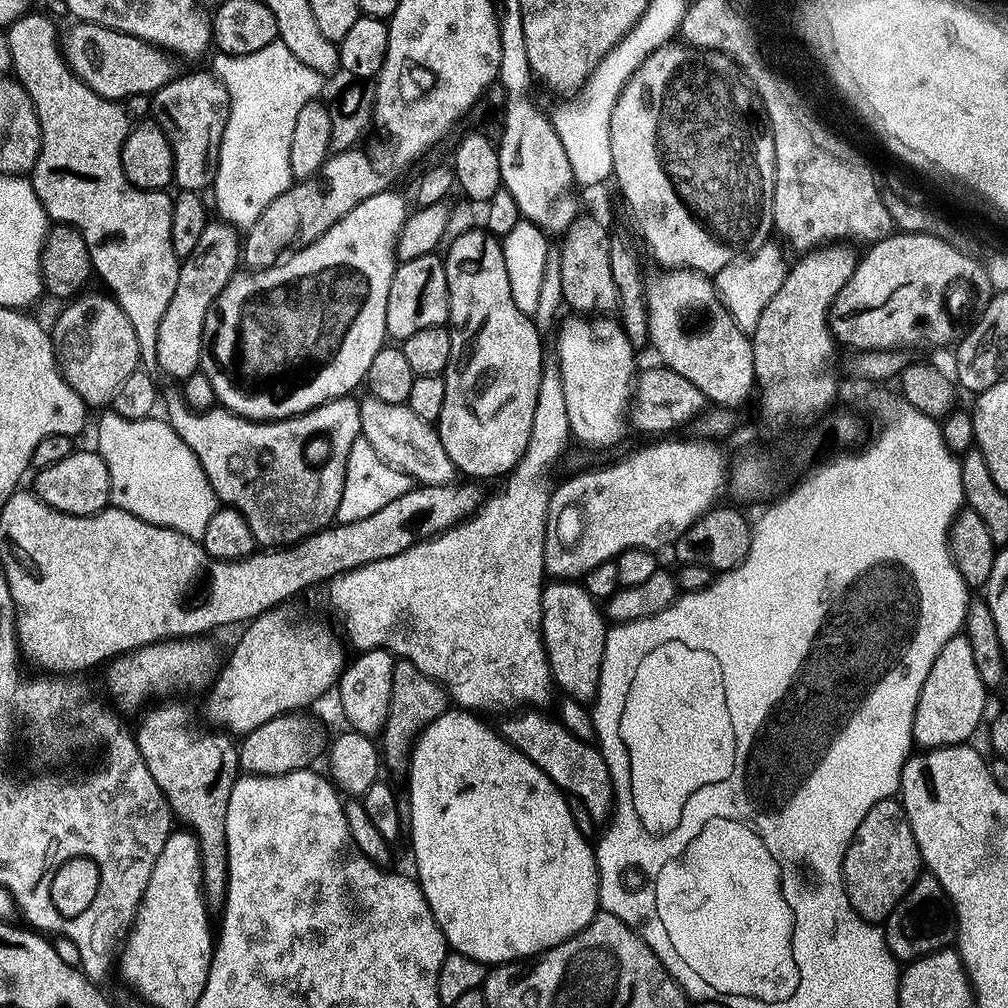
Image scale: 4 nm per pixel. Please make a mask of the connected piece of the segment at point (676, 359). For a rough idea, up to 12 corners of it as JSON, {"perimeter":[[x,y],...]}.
{"perimeter":[[691,268],[645,285],[663,367],[729,410],[753,395],[752,341]]}

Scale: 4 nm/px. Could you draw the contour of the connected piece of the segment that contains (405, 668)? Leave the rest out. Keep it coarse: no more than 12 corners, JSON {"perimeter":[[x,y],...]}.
{"perimeter":[[397,659],[382,764],[407,773],[416,737],[449,711],[434,678]]}

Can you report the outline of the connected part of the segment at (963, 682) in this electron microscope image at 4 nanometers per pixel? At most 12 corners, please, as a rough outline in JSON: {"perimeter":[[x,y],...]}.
{"perimeter":[[958,634],[938,650],[912,739],[971,741],[989,689]]}

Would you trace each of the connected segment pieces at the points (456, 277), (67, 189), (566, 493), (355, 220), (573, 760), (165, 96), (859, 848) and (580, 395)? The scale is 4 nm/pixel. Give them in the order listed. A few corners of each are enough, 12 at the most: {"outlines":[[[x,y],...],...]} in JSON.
{"outlines":[[[504,245],[443,253],[450,362],[434,427],[455,471],[507,477],[546,357]],[[35,10],[6,28],[40,123],[30,179],[77,228],[155,373],[182,260],[173,197],[135,188],[123,103]],[[662,438],[551,489],[544,570],[579,581],[661,550],[730,480],[711,440]],[[396,190],[358,202],[204,323],[247,420],[301,416],[385,347]],[[540,710],[498,731],[601,822],[616,802],[595,743]],[[188,72],[150,96],[177,189],[216,178],[228,91]],[[903,803],[870,806],[844,855],[856,913],[887,920],[921,872]],[[617,321],[556,342],[569,433],[612,446],[638,375]]]}

